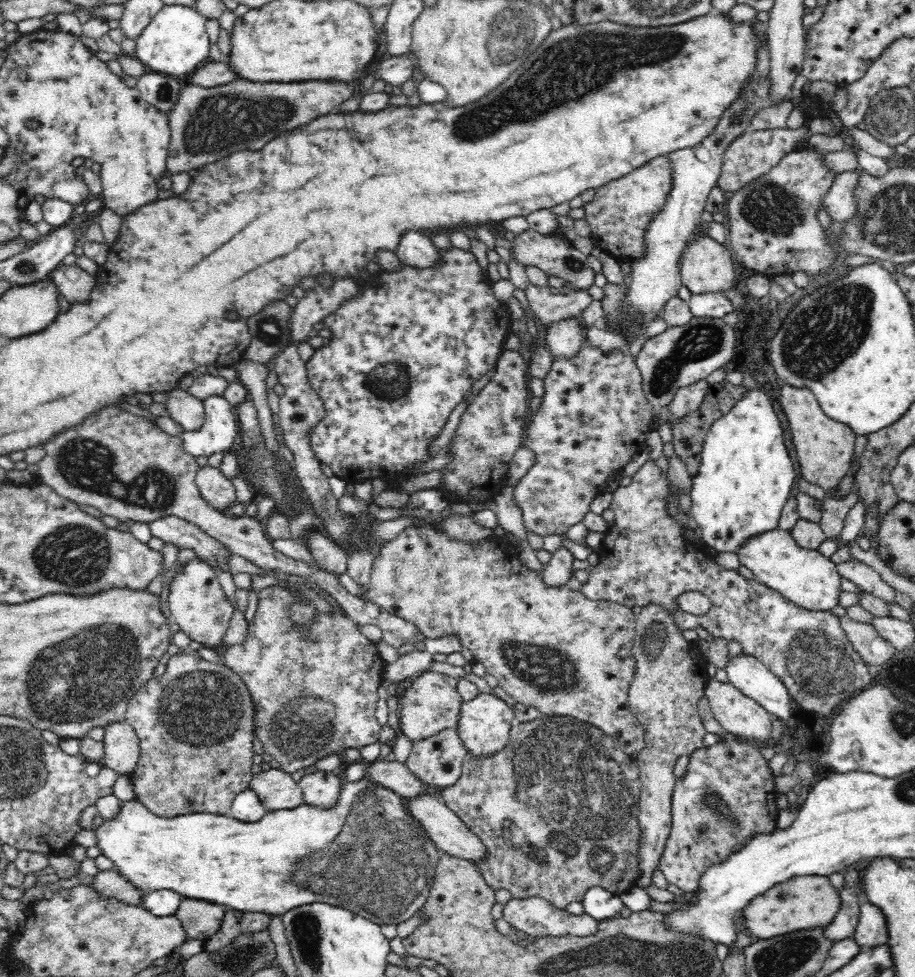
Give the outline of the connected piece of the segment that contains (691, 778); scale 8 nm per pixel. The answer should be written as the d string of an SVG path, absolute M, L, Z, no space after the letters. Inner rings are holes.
M735 738L733 741L721 740L712 746L703 746L694 750L690 755L690 762L688 764L686 776L684 778L677 779L675 782L675 790L672 796L672 828L670 830L670 836L666 840L666 848L662 852L662 858L660 858L659 869L663 872L666 880L669 884L674 884L678 888L682 889L687 894L692 894L698 890L700 886L700 878L702 878L702 872L706 872L710 866L714 864L720 864L726 860L726 856L738 852L746 842L750 842L750 838L754 838L756 834L770 834L776 830L776 818L778 818L778 806L776 800L778 800L779 792L776 791L776 786L774 785L774 776L772 775L772 770L768 767L768 761L762 757L761 752L758 747L752 745L750 742L744 741L743 739Z

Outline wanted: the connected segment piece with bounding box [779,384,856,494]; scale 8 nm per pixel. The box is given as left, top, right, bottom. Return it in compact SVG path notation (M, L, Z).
M784 384L780 389L780 406L792 433L792 444L798 455L798 466L802 477L823 488L827 494L834 492L839 482L850 470L854 454L855 432L843 422L832 420L820 410L814 394L808 388L794 388Z

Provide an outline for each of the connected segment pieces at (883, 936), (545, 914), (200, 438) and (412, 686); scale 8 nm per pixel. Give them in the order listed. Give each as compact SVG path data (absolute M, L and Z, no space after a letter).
M869 900L860 906L859 921L853 936L861 950L887 944L888 928L884 913Z
M528 897L525 899L513 898L506 904L503 904L502 918L517 928L517 930L526 933L530 937L564 937L573 935L576 937L586 937L595 934L598 931L600 920L588 916L585 912L581 915L570 914L566 909L558 908L550 901L542 897Z
M208 396L202 402L205 408L202 428L195 432L178 433L183 448L194 458L210 457L235 449L240 427L235 407L223 396Z
M425 671L414 677L399 696L399 733L414 742L435 736L445 729L454 729L459 724L463 702L457 692L456 679L446 674Z

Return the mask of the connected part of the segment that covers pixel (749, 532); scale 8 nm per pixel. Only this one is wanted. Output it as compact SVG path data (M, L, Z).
M756 381L756 386L745 386L746 392L744 396L740 399L734 408L730 410L727 415L721 416L718 420L714 421L714 424L710 426L710 430L706 432L706 438L704 438L703 448L701 453L701 462L698 468L698 472L692 476L692 486L691 486L691 508L689 514L694 517L700 532L702 533L702 540L707 549L711 552L738 552L738 548L752 536L758 536L762 532L770 532L770 530L778 529L778 520L782 514L782 508L786 504L786 500L790 498L790 492L792 492L792 484L796 480L796 472L794 472L794 464L792 464L792 458L790 458L790 452L784 444L784 430L782 429L782 424L774 408L772 408L772 399L766 391L764 386Z

